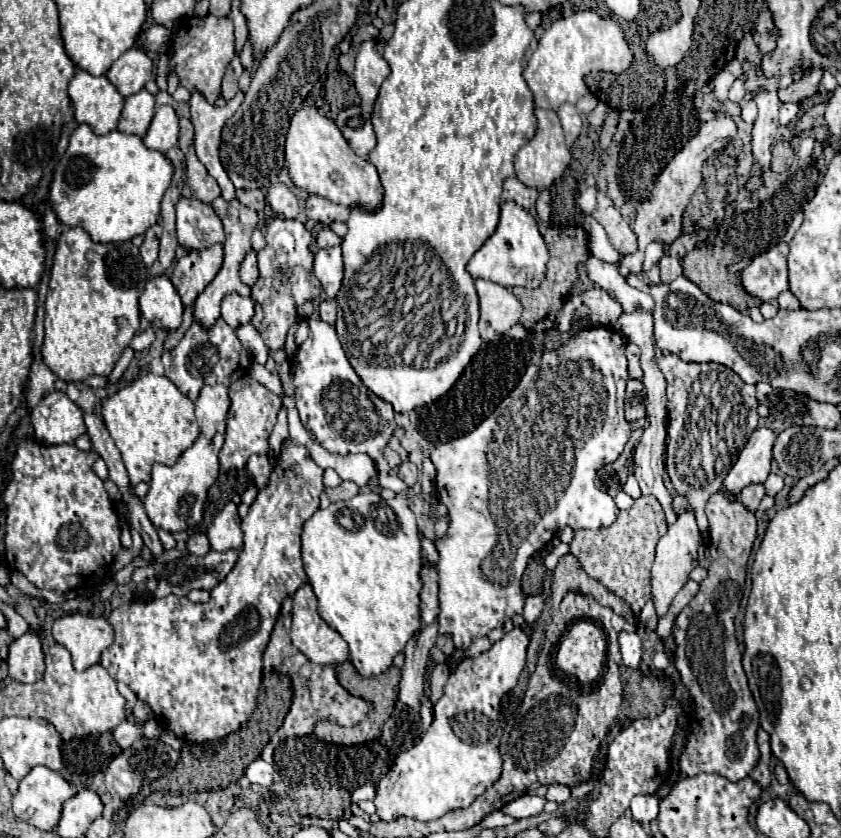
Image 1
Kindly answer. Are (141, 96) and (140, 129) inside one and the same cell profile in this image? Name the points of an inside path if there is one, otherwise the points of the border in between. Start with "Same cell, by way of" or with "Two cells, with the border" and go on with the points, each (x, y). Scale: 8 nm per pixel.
Same cell, by way of (144, 123)

